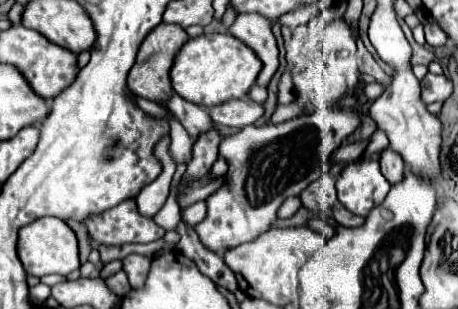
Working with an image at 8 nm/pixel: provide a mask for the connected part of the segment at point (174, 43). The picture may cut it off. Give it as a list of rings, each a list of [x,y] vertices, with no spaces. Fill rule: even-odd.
[[[165,22],[159,24],[159,26],[149,34],[149,38],[141,44],[139,54],[137,54],[137,62],[135,62],[135,66],[131,68],[131,72],[129,72],[127,84],[129,84],[131,92],[135,92],[135,94],[141,96],[141,98],[153,100],[153,102],[167,102],[169,96],[171,96],[171,92],[173,92],[173,90],[171,90],[169,72],[171,72],[171,66],[175,64],[179,46],[183,46],[187,40],[189,40],[189,34],[187,34],[185,28],[181,28],[179,24],[165,24]]]

